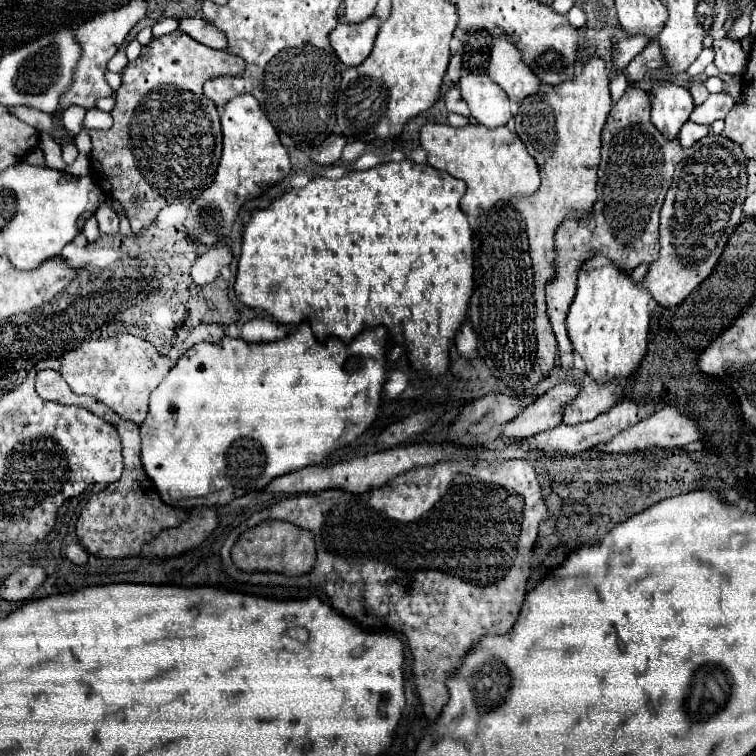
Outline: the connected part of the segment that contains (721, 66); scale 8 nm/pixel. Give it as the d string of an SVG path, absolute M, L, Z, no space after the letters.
M727 37L713 41L715 51L715 67L721 73L729 75L743 75L747 67L747 53L741 49L737 41L731 41Z

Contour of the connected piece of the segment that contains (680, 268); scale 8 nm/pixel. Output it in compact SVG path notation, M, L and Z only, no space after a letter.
M707 135L693 147L675 169L673 183L661 207L659 259L651 263L643 287L661 307L679 305L699 283L703 283L717 265L731 233L743 221L741 203L747 195L743 149L723 135Z

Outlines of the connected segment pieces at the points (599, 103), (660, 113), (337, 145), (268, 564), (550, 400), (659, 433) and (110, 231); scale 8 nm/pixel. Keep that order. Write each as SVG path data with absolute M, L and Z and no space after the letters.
M589 59L581 71L577 71L575 79L573 81L565 81L563 85L559 87L553 87L553 91L547 91L547 93L539 93L537 97L527 97L521 105L519 105L519 113L515 115L515 127L517 127L517 135L519 139L527 145L527 151L531 153L531 157L535 157L535 163L539 167L539 173L541 173L541 187L531 195L531 197L513 197L511 201L507 203L499 203L495 205L493 209L489 209L487 213L483 213L483 217L477 219L475 223L475 229L473 229L473 249L475 249L475 289L473 289L473 297L471 297L471 307L469 307L469 321L471 321L471 327L477 335L477 345L479 345L479 355L483 357L485 365L489 367L493 379L501 381L503 387L505 387L505 393L507 395L515 395L515 397L533 397L533 387L537 383L541 383L545 377L549 377L549 373L555 369L555 363L557 363L557 341L555 341L555 333L551 331L551 323L549 323L549 317L547 317L547 309L545 309L545 285L549 281L555 279L555 231L557 227L569 217L573 215L577 221L585 219L591 209L593 209L593 203L597 201L597 193L595 193L595 187L597 187L597 167L599 167L599 161L601 161L601 131L603 131L603 125L607 121L607 115L611 111L611 95L609 95L609 81L607 81L607 67L605 67L605 61L603 59Z
M651 81L651 123L663 133L665 139L677 139L679 129L685 121L689 121L689 115L693 111L693 97L687 89L669 83L669 81Z
M329 135L313 153L311 153L311 161L317 165L333 165L339 161L341 151L345 145L345 137L335 137Z
M267 521L267 525L257 525L253 529L247 529L235 543L231 555L233 555L233 563L241 571L283 573L295 577L295 575L311 573L315 565L315 543L311 533L303 529L295 529L295 525L287 525L285 521Z
M567 381L559 383L557 387L549 389L545 395L535 399L509 423L505 423L501 435L507 439L523 439L539 431L553 429L555 425L561 423L563 405L573 401L579 391L581 391L579 383L567 383Z
M663 407L663 409L659 409L659 413L653 413L645 419L641 419L637 425L631 425L629 429L617 433L609 441L599 443L595 447L595 451L601 453L601 455L621 455L621 453L645 451L649 447L673 449L673 447L681 447L681 445L687 445L687 443L693 443L693 441L699 441L699 429L697 429L695 421L689 419L687 415L681 415L677 411L677 407Z
M103 203L103 205L97 209L95 217L97 217L97 221L99 221L101 233L105 233L105 235L115 235L115 233L119 231L119 217L117 217L117 213L115 213L109 205Z

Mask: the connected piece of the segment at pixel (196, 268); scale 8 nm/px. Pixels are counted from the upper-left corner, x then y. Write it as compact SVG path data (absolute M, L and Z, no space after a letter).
M217 245L211 247L207 253L199 255L191 267L191 277L195 281L195 285L207 285L211 281L215 281L219 277L219 271L227 265L231 265L233 261L233 253L229 247L225 245Z

